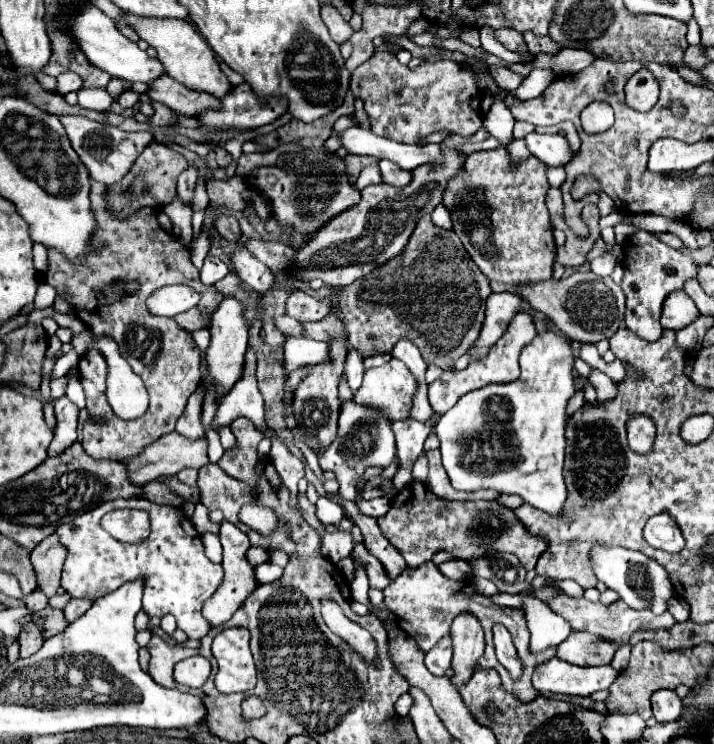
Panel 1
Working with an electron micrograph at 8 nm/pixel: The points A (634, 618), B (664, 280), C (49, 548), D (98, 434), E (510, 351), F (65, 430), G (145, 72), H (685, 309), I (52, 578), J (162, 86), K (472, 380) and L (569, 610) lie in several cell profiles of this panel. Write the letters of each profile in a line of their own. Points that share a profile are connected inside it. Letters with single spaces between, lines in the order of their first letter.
A L
B
C I
D
E K
F
G
H
J

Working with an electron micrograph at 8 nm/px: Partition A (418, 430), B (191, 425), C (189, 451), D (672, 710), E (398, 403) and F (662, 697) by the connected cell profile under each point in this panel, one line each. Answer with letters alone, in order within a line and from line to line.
A
B
C
D F
E

